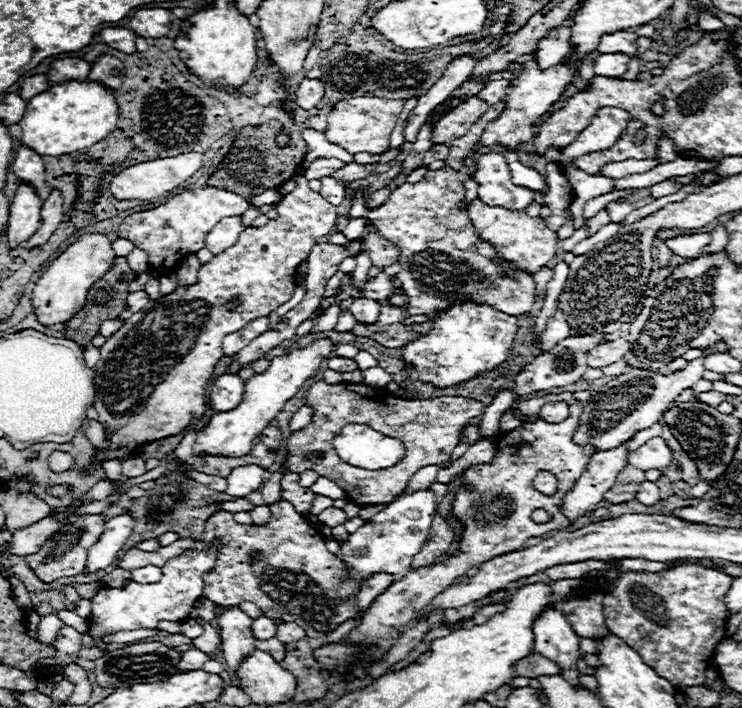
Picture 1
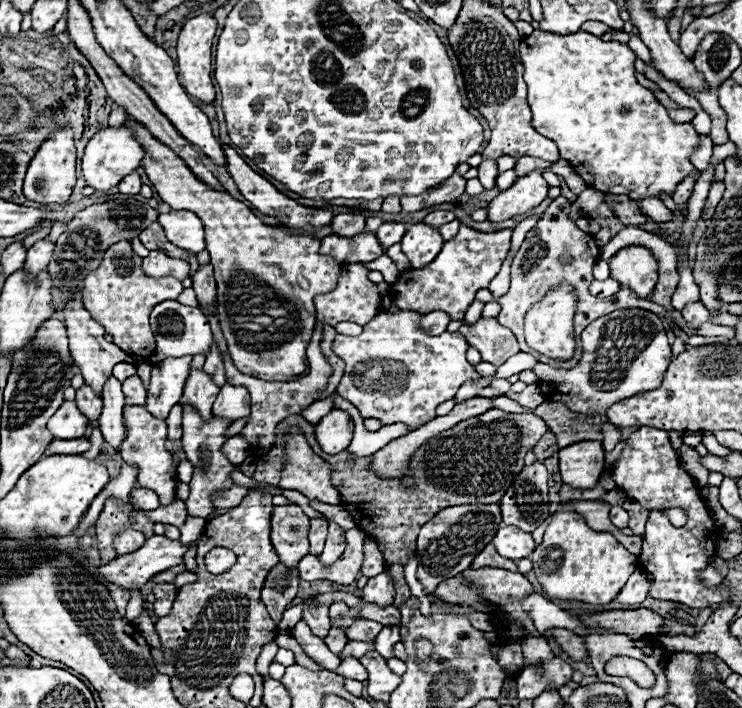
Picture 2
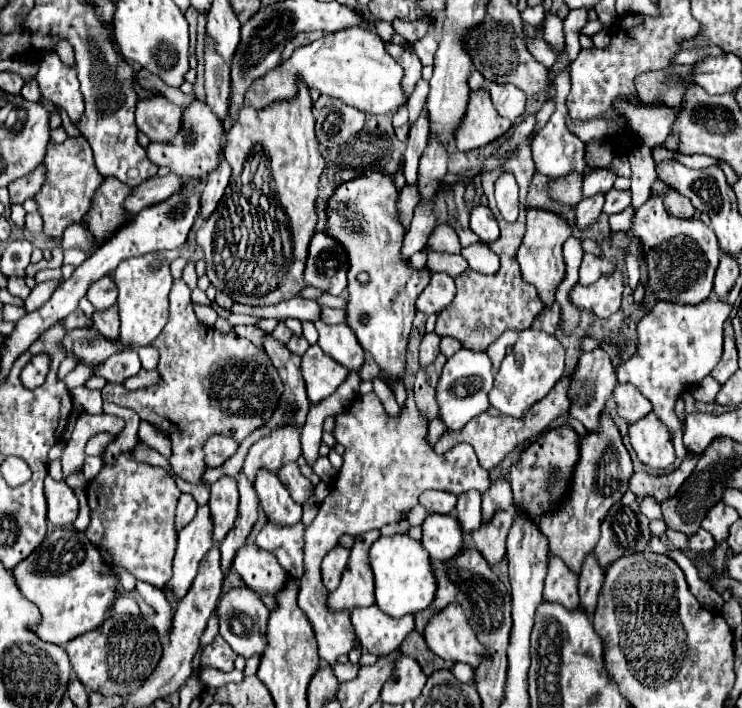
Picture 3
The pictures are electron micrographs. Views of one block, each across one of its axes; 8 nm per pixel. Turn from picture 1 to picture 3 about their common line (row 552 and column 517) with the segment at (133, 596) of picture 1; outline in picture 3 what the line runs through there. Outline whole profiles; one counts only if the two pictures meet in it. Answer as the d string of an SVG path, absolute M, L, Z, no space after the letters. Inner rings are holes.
M502 172L496 180L496 202L504 220L515 222L519 215L519 186L512 172Z

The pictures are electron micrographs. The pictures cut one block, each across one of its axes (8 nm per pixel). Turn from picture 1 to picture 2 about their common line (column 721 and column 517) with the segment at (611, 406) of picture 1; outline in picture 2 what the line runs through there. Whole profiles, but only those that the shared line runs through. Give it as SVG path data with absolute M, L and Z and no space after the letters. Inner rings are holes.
M480 318L476 324L464 324L460 332L466 336L468 344L482 354L482 360L494 366L504 364L510 356L520 352L514 334L506 326L500 326L496 318Z

